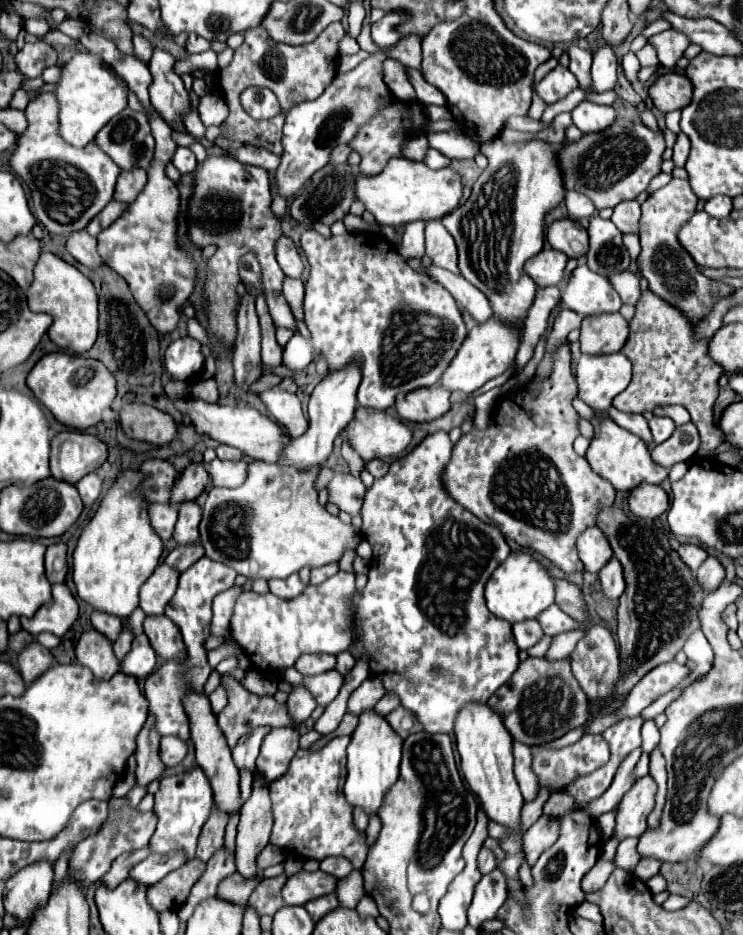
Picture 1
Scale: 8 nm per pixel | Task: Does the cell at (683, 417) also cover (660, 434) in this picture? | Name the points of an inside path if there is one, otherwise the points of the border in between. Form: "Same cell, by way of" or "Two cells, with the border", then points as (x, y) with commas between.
Two cells, with the border (655, 416), (669, 417), (677, 426)

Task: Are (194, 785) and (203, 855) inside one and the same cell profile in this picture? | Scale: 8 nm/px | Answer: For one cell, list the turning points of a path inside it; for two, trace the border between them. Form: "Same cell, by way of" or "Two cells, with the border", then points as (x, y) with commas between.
Two cells, with the border (195, 858), (197, 842), (200, 833), (202, 832), (202, 827), (204, 826), (204, 823), (207, 823), (208, 817), (210, 817), (213, 806), (215, 804)

